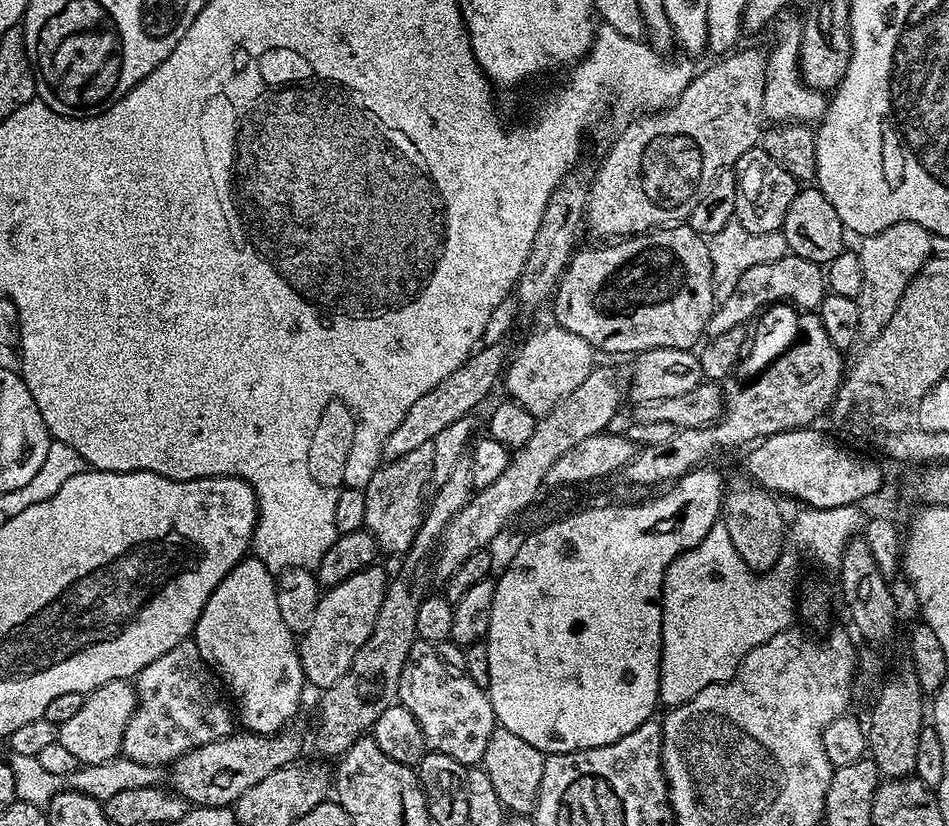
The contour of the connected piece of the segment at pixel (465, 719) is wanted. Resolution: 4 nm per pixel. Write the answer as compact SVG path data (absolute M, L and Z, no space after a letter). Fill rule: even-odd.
M417 639L406 658L406 666L402 666L398 700L414 718L418 718L418 726L422 726L422 734L426 738L429 749L442 754L450 754L465 766L476 766L486 754L486 742L490 742L490 734L497 728L496 715L487 691L479 688L470 678L466 670L463 651L451 642L432 644L429 640Z

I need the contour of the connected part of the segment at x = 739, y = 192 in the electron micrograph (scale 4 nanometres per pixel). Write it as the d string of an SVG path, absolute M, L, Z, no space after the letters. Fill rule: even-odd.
M757 146L742 154L742 158L738 158L734 171L736 173L735 223L746 226L750 234L770 234L781 231L786 222L786 210L790 210L790 202L794 202L798 191L798 182L792 177L790 170L782 170L782 166L778 166L778 162L774 162L774 158L770 158L770 154L766 154L763 147Z

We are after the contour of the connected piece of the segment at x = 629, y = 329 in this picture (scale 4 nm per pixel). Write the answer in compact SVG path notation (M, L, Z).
M682 223L615 242L596 243L600 244L593 248L577 247L560 276L550 301L550 309L556 315L555 323L559 327L570 330L570 334L578 334L578 338L586 338L588 345L597 353L639 354L655 348L692 350L705 339L708 323L718 303L712 293L712 263L705 237L699 236L687 223Z

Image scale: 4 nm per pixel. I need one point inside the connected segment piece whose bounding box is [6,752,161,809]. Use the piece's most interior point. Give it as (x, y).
(34, 786)

